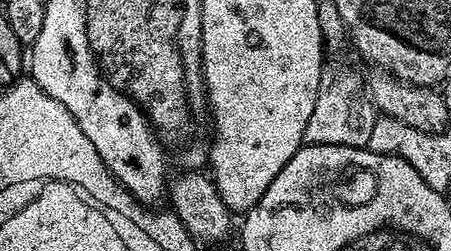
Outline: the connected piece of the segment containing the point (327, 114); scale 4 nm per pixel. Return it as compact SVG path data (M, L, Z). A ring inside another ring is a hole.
M336 70L320 83L314 112L310 112L310 120L306 124L305 143L313 146L367 147L377 117L378 111L368 94L365 79L359 78L352 70Z

